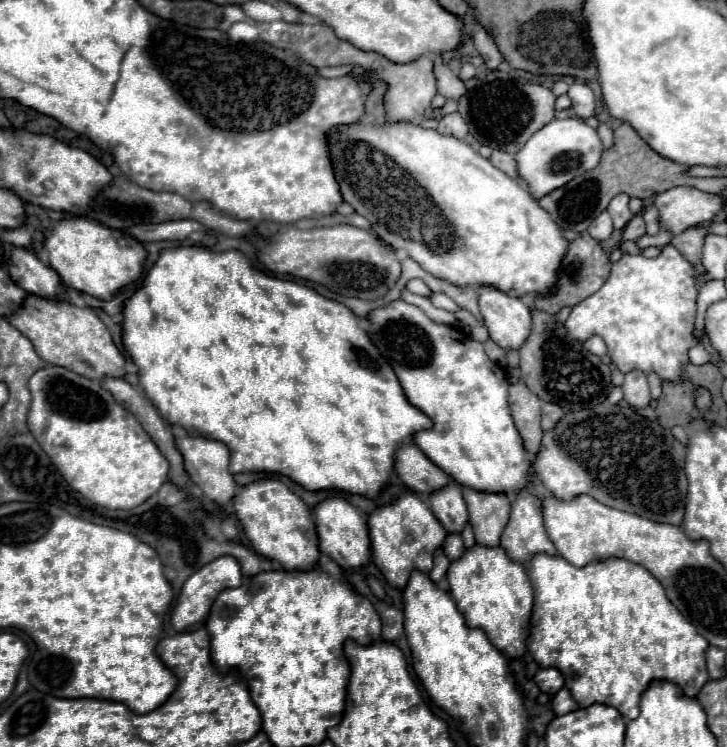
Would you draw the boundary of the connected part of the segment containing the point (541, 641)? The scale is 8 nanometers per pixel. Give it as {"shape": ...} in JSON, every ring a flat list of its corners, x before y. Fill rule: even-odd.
{"shape":[[547,553,533,555,525,567,535,591,527,651,541,667,555,667,565,673,565,687,579,707,593,703,613,705,625,719,633,719,639,713,639,699,649,681,673,681,685,695,697,695,699,687,709,681,705,669,705,649,709,643,681,617,679,609,665,597,661,583,645,567,617,557,575,567,561,555]]}

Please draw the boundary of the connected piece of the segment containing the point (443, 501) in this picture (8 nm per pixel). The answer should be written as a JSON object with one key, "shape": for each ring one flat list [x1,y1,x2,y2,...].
{"shape":[[451,481,449,485,433,491,429,495,429,505,431,505,433,515,445,527,445,531,449,531,449,533,463,531,469,515,467,515,467,507,465,507,459,483]]}

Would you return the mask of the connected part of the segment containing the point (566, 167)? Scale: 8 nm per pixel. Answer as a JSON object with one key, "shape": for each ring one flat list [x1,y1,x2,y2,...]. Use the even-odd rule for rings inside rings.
{"shape":[[569,117,569,119,553,119,539,131,535,131,523,145,523,149,515,155,515,163,519,179,527,185,529,193,535,199,541,199,543,195,567,185,573,177,581,175,581,171,593,169,601,153,603,145,601,139,597,137,597,131,589,127,583,119]]}

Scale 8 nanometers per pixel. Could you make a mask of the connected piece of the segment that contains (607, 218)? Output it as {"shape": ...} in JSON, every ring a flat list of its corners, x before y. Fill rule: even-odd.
{"shape":[[603,211,599,217,593,219,593,225,589,225,587,233,597,239,597,241,605,241,611,233,613,233,613,223,611,223,611,215,607,211]]}

